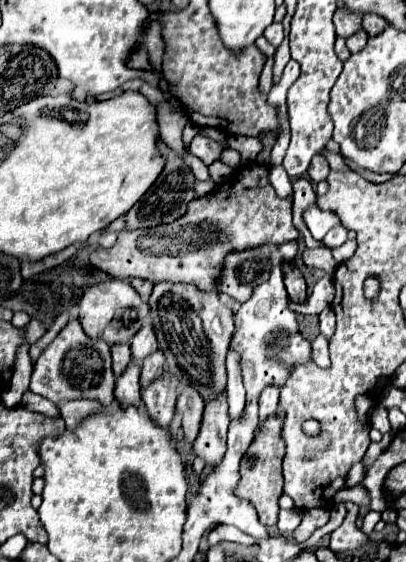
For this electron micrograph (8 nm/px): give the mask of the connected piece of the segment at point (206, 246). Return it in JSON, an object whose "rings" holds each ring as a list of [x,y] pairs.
{"rings":[[[250,162],[242,168],[238,168],[230,178],[230,182],[220,184],[214,192],[194,198],[190,202],[186,214],[172,224],[162,224],[148,230],[122,230],[118,234],[118,242],[110,248],[98,248],[90,254],[92,266],[100,268],[102,272],[114,276],[114,278],[144,278],[150,282],[182,282],[198,286],[202,292],[218,292],[218,280],[222,274],[222,260],[232,252],[242,252],[254,246],[262,244],[286,244],[290,240],[296,240],[300,232],[292,224],[292,196],[280,198],[270,184],[270,166]]]}

